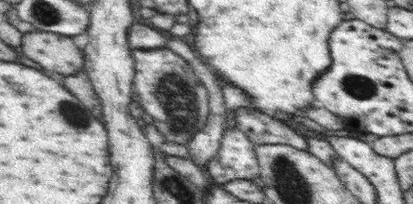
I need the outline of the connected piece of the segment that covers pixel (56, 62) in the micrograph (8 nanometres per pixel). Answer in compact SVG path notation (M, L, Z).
M51 32L22 33L19 51L39 63L44 70L61 76L72 76L84 69L84 55L69 36Z

